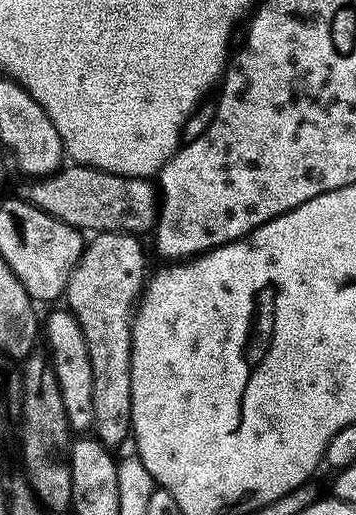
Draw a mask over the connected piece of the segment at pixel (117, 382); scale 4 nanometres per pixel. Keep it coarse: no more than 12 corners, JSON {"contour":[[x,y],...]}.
{"contour":[[135,235],[88,240],[63,296],[91,357],[92,434],[130,438]]}

